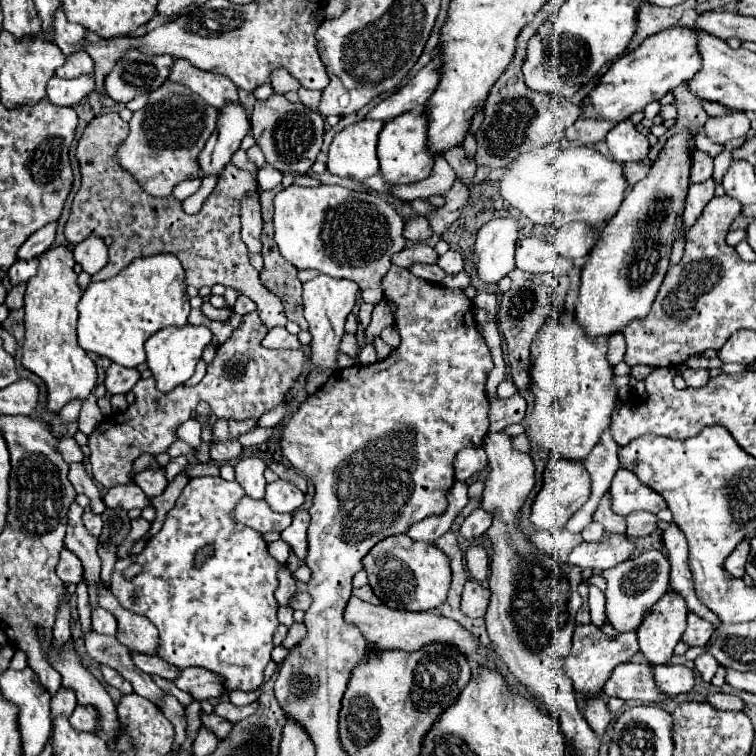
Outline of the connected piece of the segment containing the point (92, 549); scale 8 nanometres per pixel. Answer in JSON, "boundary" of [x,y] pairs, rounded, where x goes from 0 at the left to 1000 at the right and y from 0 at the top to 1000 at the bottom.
{"boundary":[[[97,664],[89,680],[89,709],[86,709],[86,722],[99,730],[112,751],[112,767],[115,767],[115,778],[118,778],[118,799],[120,807],[131,804],[128,799],[128,783],[131,778],[131,759],[134,759],[134,738],[128,730],[131,714],[126,709],[118,709],[118,704],[112,701],[110,690],[110,672]]]}

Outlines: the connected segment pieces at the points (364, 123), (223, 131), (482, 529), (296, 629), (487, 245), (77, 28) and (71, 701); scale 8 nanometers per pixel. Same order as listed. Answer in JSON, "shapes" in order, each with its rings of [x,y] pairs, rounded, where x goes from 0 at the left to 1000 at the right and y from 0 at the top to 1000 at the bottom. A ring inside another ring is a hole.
{"shapes":[[[[478,159],[454,169],[435,193],[433,228],[470,241],[480,241],[483,235],[501,230],[496,198],[504,169],[507,161],[499,159]]],[[[303,135],[290,143],[287,169],[263,204],[263,220],[271,230],[292,230],[295,220],[306,212],[306,204],[316,196],[321,180],[329,175],[329,148],[319,135]]],[[[631,672],[615,685],[610,696],[610,709],[615,709],[618,714],[628,714],[647,701],[649,690],[652,690],[652,683],[647,683],[647,677],[642,677],[639,672]]],[[[388,825],[385,831],[382,831],[382,839],[380,839],[380,844],[374,847],[374,854],[377,857],[388,857],[388,854],[393,854],[401,844],[403,844],[403,836],[406,836],[406,831],[403,831],[403,825]]],[[[681,286],[652,288],[634,304],[626,341],[639,373],[655,376],[681,354],[687,304],[689,296]]],[[[81,11],[73,16],[73,45],[75,61],[86,74],[94,74],[97,69],[107,66],[115,58],[115,37],[107,37],[107,32],[89,29]]],[[[81,910],[70,923],[67,923],[67,947],[91,947],[91,942],[97,942],[97,937],[102,934],[99,926],[99,915]]]]}

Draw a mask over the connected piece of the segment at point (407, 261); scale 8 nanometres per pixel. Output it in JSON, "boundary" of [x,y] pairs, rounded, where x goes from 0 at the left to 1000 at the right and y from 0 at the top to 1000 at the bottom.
{"boundary":[[[546,323],[530,333],[525,333],[517,347],[522,352],[530,352],[530,354],[541,354],[544,349],[552,349],[552,347],[562,347],[562,349],[578,349],[581,344],[581,336],[565,325],[565,323]]]}

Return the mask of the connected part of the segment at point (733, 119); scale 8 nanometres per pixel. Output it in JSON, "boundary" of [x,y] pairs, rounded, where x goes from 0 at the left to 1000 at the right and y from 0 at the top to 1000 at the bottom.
{"boundary":[[[964,148],[954,156],[938,156],[930,167],[935,183],[940,183],[948,190],[959,190],[970,183],[988,180],[991,175],[991,153],[985,148]]]}

